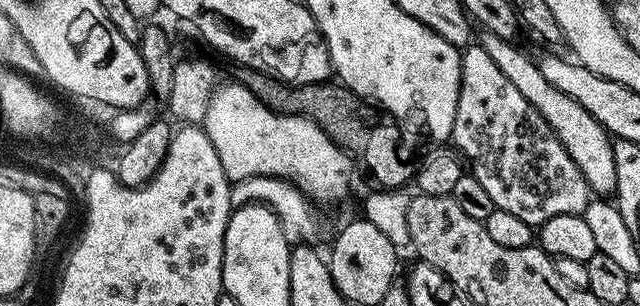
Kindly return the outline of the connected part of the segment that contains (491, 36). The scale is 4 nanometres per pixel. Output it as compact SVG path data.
M485 31L479 33L478 43L482 50L486 50L486 54L490 54L494 66L498 66L498 70L502 70L502 75L522 93L522 98L526 98L526 102L530 102L530 106L534 106L534 110L538 110L538 114L542 114L542 118L548 124L548 129L556 135L558 142L562 142L566 154L570 154L570 158L574 158L589 189L600 198L615 193L616 163L612 149L613 141L607 130L590 114L586 114L586 110L582 110L582 106L578 106L578 102L574 102L574 98L570 98L567 94L562 94L562 90L556 89L543 76L539 63L535 59L531 60L519 48L519 43L506 38L498 38L498 34Z

